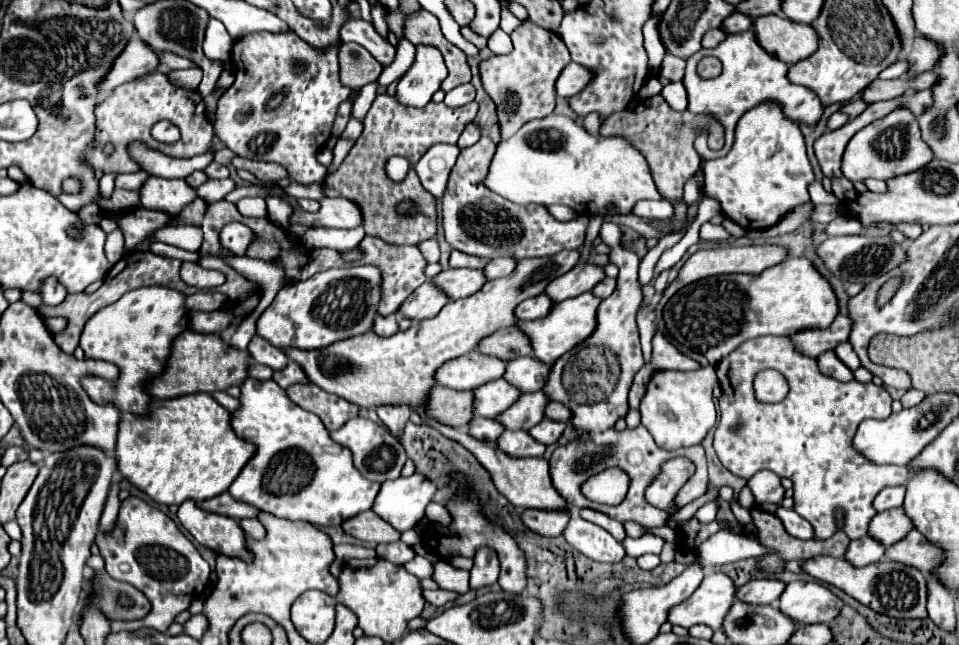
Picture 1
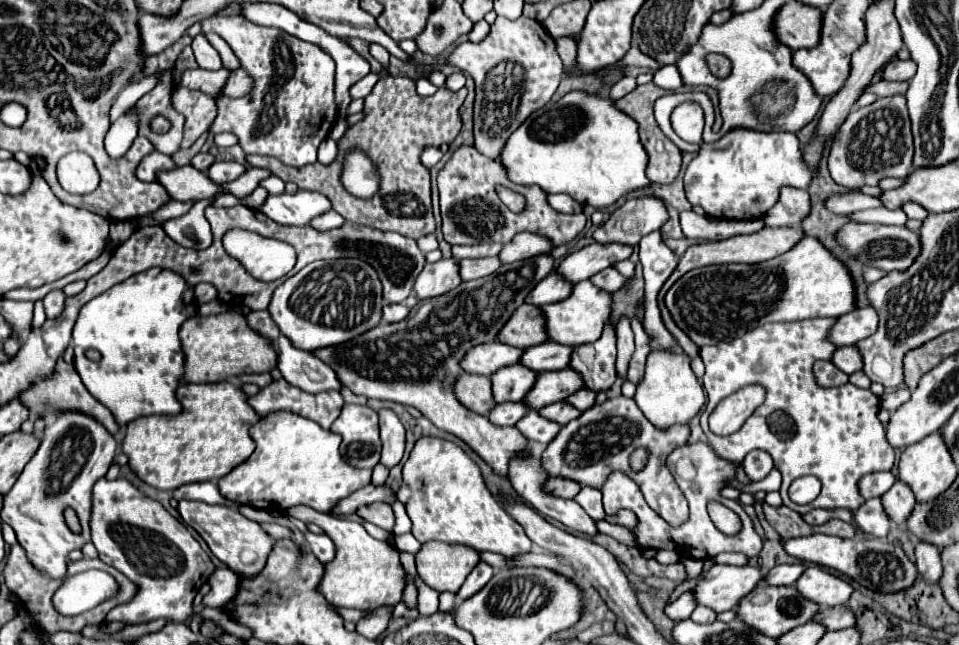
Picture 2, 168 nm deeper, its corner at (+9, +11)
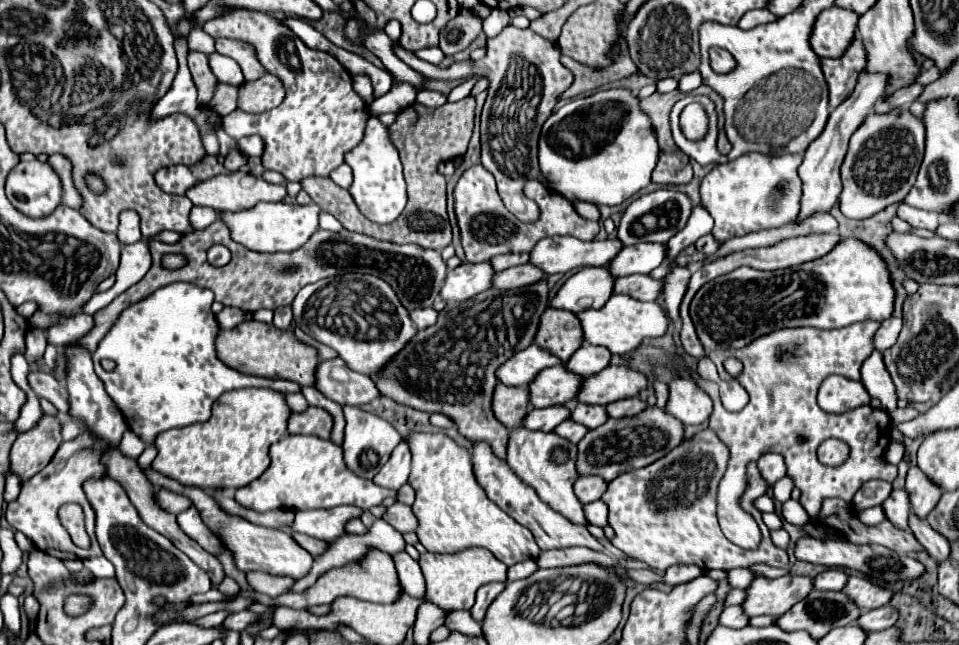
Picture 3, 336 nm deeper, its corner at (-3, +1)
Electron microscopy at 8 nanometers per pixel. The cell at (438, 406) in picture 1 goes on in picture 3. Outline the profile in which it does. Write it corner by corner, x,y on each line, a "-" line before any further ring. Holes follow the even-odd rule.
504,384
496,386
492,410
506,428
518,426
522,418
528,414
528,406
530,406
530,398
528,398
526,386
520,386
520,388
512,388

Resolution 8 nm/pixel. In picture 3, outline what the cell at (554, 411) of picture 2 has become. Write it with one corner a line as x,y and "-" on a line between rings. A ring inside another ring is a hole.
576,404
576,408
572,410
572,420
580,422
588,428
598,428
600,424
604,424
608,420
608,414
604,410
604,406
592,406
592,404

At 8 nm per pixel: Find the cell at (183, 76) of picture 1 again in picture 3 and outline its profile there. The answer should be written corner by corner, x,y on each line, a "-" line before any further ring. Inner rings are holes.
218,84
216,94
210,102
210,108
214,112
218,112
220,116
230,114
232,110
236,110
236,98
238,98
238,88
236,86
226,86
226,84

